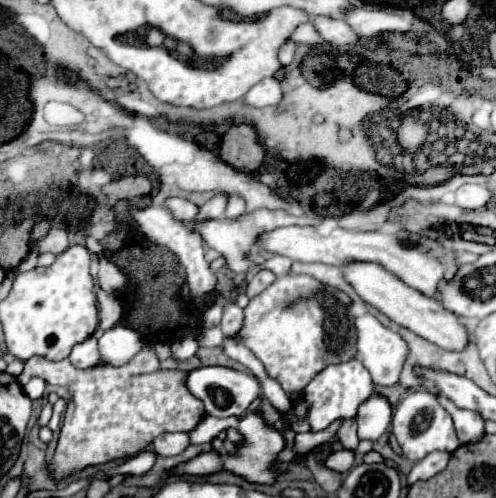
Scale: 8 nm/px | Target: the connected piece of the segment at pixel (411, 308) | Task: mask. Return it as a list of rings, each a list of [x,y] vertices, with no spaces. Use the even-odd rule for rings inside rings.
[[[349,263],[345,279],[353,285],[353,289],[359,293],[359,297],[363,301],[373,305],[377,311],[385,313],[391,321],[399,323],[401,327],[411,329],[419,337],[423,337],[443,349],[449,349],[449,351],[461,351],[461,349],[465,349],[465,345],[469,345],[469,339],[471,339],[469,329],[459,321],[459,317],[455,313],[449,313],[437,299],[429,299],[423,293],[419,293],[417,289],[405,285],[399,277],[385,271],[381,265]]]

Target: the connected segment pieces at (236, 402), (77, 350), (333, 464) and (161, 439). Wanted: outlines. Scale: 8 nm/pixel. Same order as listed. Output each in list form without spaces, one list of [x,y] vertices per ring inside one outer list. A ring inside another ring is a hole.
[[[207,365],[207,367],[197,367],[189,371],[185,379],[185,387],[189,389],[189,393],[193,393],[193,397],[205,403],[207,415],[213,415],[213,417],[243,415],[249,403],[261,395],[261,385],[255,377],[231,367],[221,367],[221,365]]]
[[[89,337],[87,341],[79,343],[73,347],[69,361],[77,367],[77,369],[91,369],[91,367],[101,367],[103,359],[99,355],[99,347],[97,347],[97,339]]]
[[[339,449],[339,451],[329,451],[325,457],[325,467],[339,471],[339,473],[347,473],[353,467],[355,461],[355,451],[353,449]]]
[[[163,433],[153,441],[153,451],[161,457],[175,457],[189,447],[187,433]]]

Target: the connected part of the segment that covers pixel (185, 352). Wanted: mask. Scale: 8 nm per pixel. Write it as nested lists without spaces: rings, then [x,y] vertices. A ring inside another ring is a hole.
[[[185,337],[181,341],[175,341],[171,345],[171,351],[173,351],[173,357],[179,359],[179,361],[185,361],[189,357],[193,357],[199,349],[199,341],[195,337]]]

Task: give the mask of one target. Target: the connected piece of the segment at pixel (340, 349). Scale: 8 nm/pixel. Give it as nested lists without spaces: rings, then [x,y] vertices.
[[[309,275],[277,279],[245,307],[241,343],[263,363],[267,375],[281,385],[291,401],[301,397],[301,389],[325,369],[325,365],[351,361],[357,353],[357,329],[349,317],[351,299],[343,291],[329,287]]]

